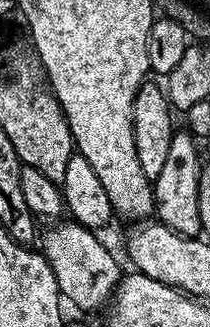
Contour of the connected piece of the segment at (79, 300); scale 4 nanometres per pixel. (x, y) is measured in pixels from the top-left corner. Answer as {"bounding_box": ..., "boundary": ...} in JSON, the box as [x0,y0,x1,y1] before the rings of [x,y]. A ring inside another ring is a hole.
{"bounding_box":[42,221,122,311],"boundary":[[[75,221],[62,222],[49,226],[52,228],[45,233],[42,246],[42,254],[54,273],[54,281],[58,281],[61,296],[84,311],[107,308],[122,278],[119,261],[95,230],[88,230]]]}

